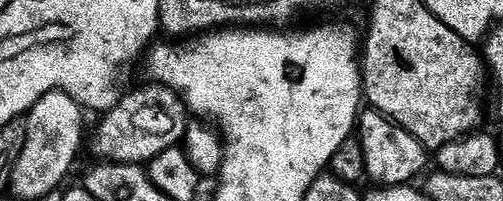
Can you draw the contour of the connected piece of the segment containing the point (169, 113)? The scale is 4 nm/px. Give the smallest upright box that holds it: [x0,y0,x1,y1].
[89,85,189,165]

